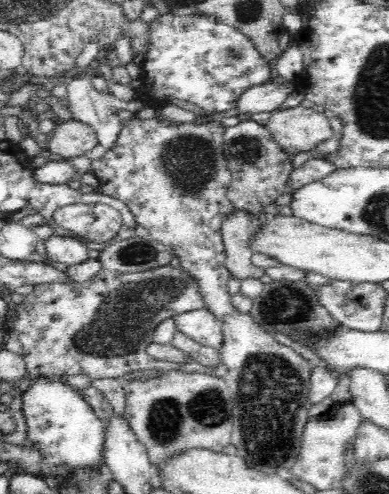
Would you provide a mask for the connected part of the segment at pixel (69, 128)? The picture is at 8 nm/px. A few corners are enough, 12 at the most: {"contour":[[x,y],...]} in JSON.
{"contour":[[78,121],[59,124],[46,154],[83,156],[98,143]]}

